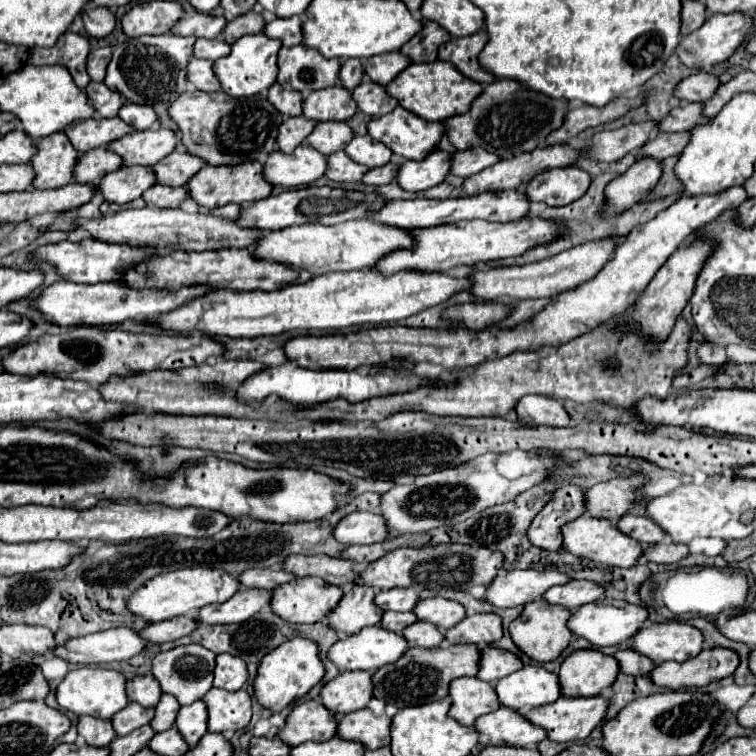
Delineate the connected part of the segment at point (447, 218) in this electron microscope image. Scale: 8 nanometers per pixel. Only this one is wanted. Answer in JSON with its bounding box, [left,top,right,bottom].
[370,190,528,230]

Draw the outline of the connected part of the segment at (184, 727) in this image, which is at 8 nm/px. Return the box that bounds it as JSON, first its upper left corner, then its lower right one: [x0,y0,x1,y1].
[176,700,208,746]

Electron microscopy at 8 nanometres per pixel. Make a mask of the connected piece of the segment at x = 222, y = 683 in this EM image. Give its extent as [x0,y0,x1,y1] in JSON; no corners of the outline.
[214,654,248,692]

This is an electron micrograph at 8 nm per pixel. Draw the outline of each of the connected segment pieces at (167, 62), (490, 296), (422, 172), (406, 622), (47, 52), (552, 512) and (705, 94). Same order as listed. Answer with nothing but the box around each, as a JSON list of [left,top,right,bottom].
[[104,34,194,104],[470,238,616,300],[396,150,452,192],[380,612,418,632],[30,32,90,88],[528,486,586,550],[674,72,722,102]]

